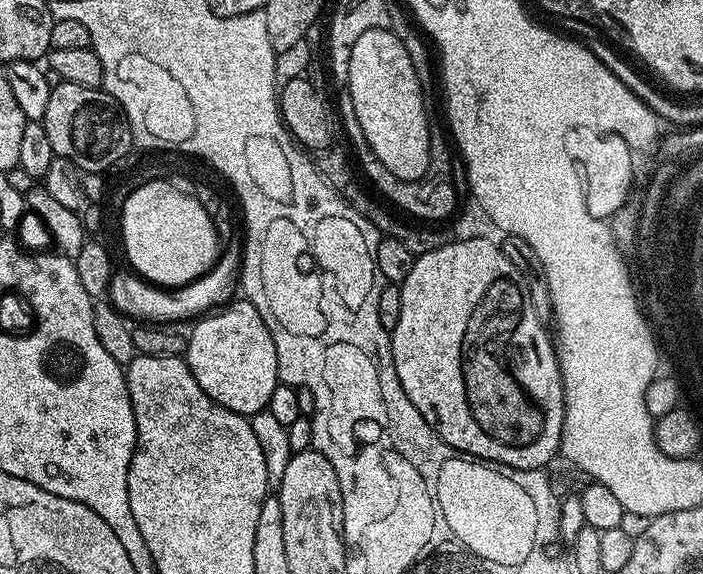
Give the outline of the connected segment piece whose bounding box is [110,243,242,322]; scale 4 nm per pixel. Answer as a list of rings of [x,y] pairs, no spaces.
[[[236,243],[228,244],[225,248],[223,245],[219,249],[215,264],[203,276],[192,280],[189,284],[157,286],[131,271],[128,273],[116,270],[112,273],[110,303],[125,317],[133,321],[136,319],[136,322],[172,322],[168,320],[188,319],[191,321],[217,306],[227,305],[233,299],[232,291],[237,291],[241,267],[242,248],[239,243]]]

